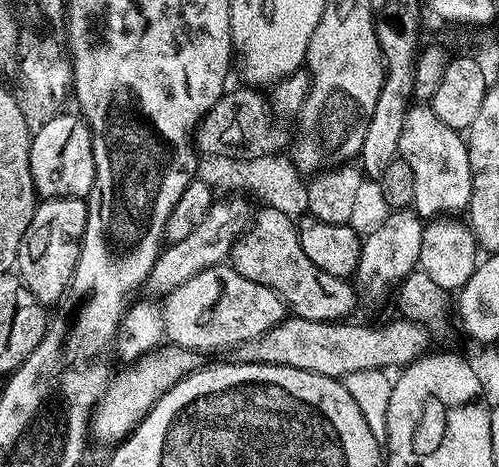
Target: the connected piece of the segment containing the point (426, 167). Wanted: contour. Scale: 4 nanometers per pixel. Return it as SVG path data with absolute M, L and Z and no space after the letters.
M412 105L409 106L408 111L404 115L402 121L402 133L398 137L398 155L408 162L410 169L414 169L414 197L416 198L414 204L414 210L417 215L421 217L440 217L445 213L458 213L454 211L463 212L468 205L468 198L472 196L472 166L468 163L468 145L465 136L459 131L450 129L450 125L446 125L446 121L442 121L438 118L438 113L434 113L434 109L430 105Z

